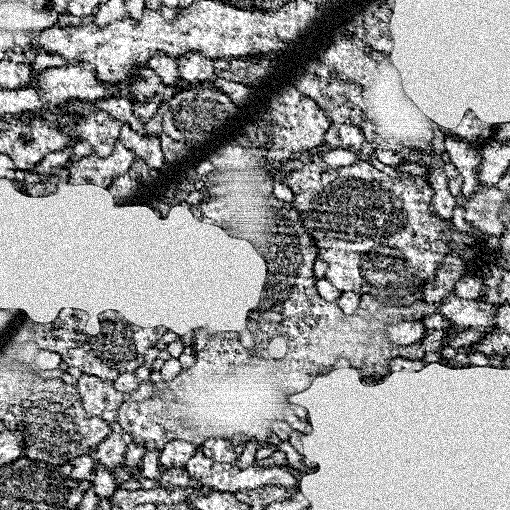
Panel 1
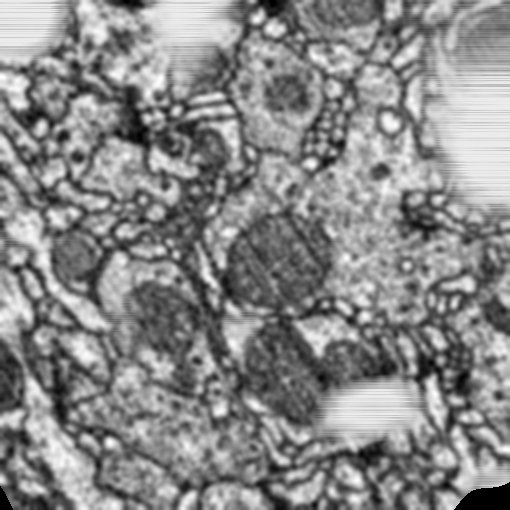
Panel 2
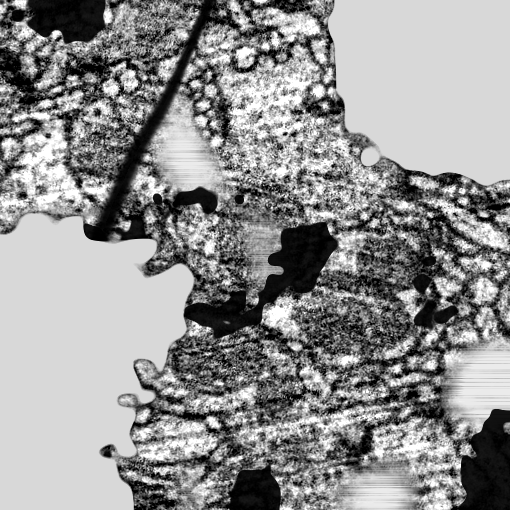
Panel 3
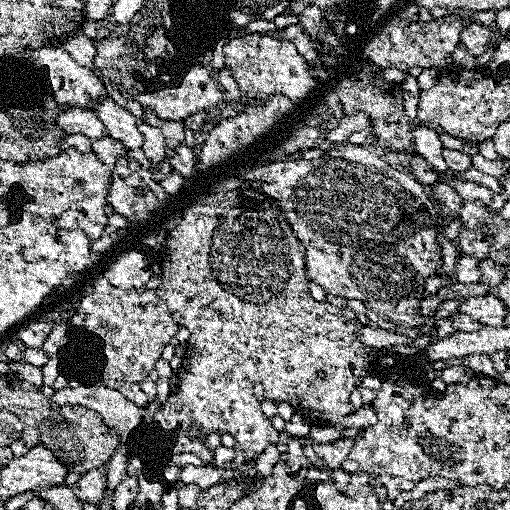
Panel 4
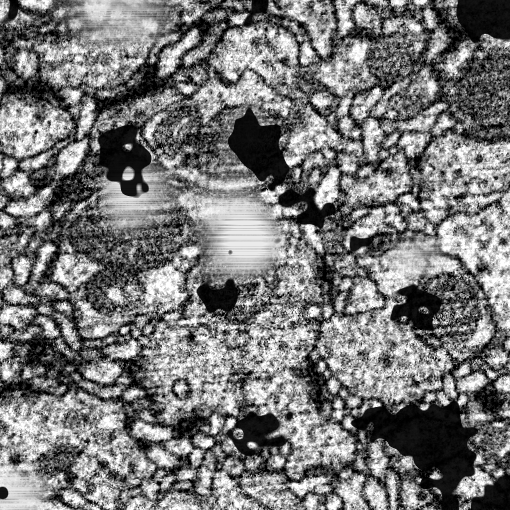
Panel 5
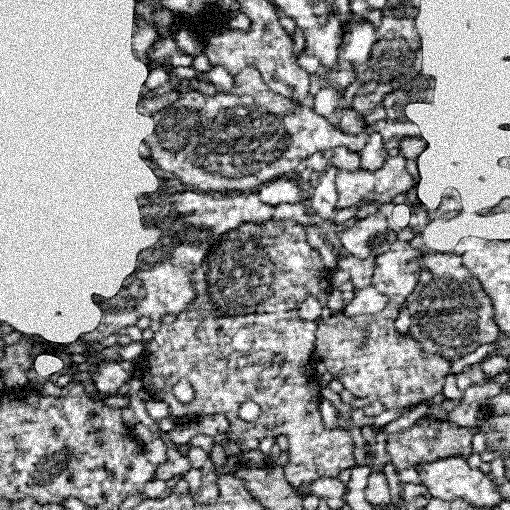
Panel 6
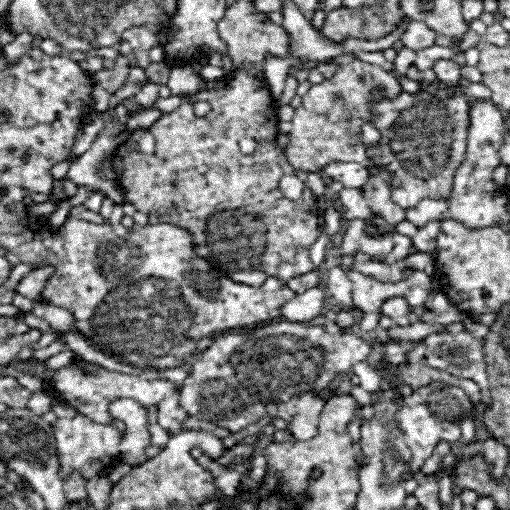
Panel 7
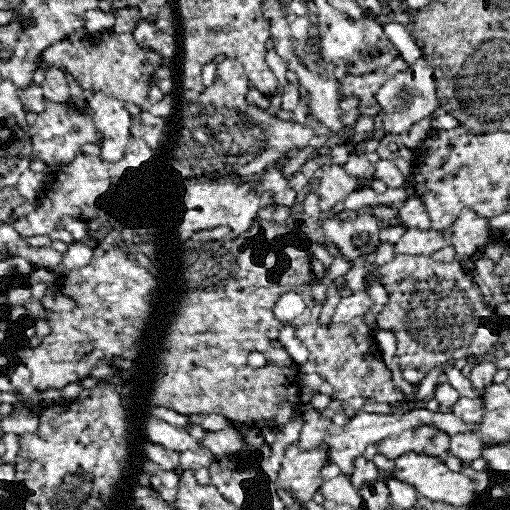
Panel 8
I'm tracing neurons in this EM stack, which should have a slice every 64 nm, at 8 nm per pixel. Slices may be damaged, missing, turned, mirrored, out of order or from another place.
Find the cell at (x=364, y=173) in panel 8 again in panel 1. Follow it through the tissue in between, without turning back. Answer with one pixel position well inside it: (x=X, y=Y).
(x=145, y=112)

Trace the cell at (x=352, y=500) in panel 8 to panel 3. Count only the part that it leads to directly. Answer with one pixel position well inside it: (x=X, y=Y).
(x=290, y=23)

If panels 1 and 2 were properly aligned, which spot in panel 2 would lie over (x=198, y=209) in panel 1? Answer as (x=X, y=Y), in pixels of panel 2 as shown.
(x=208, y=232)

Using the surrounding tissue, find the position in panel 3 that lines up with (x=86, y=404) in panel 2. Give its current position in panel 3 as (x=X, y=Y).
(x=218, y=472)

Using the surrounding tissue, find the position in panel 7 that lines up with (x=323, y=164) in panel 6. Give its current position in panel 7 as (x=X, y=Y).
(x=349, y=320)

